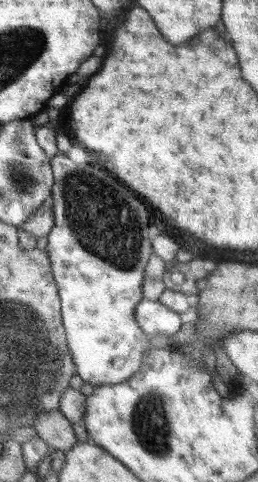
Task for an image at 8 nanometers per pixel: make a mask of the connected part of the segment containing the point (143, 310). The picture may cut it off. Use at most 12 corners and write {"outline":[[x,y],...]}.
{"outline":[[142,299],[135,308],[139,327],[150,337],[175,338],[177,312],[159,300]]}

